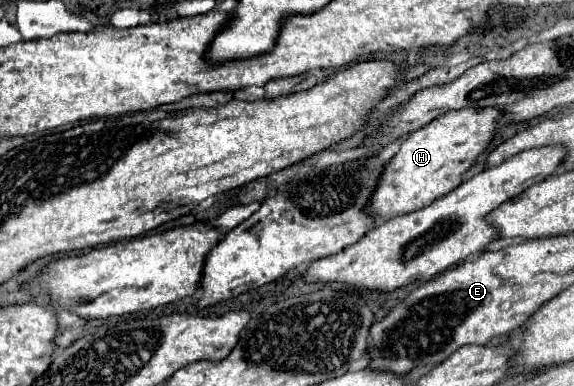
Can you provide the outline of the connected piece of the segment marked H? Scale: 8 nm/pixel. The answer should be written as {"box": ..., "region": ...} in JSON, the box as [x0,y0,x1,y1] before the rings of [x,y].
{"box":[365,107,501,221],"region":[[[493,107],[487,109],[459,109],[441,115],[427,127],[411,133],[401,149],[385,165],[375,191],[369,197],[365,211],[381,221],[423,209],[435,199],[453,191],[465,171],[469,171],[477,157],[487,149],[501,113]]]}

